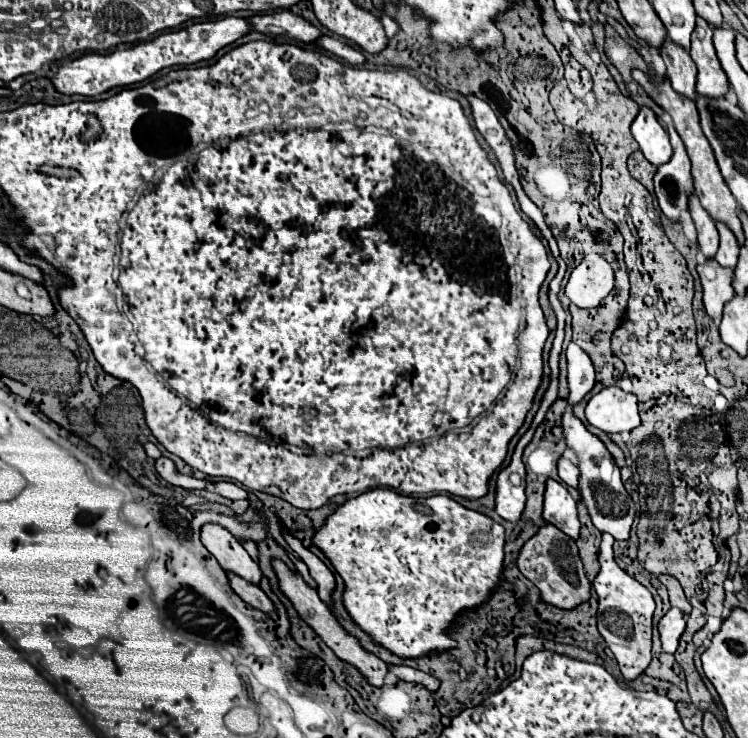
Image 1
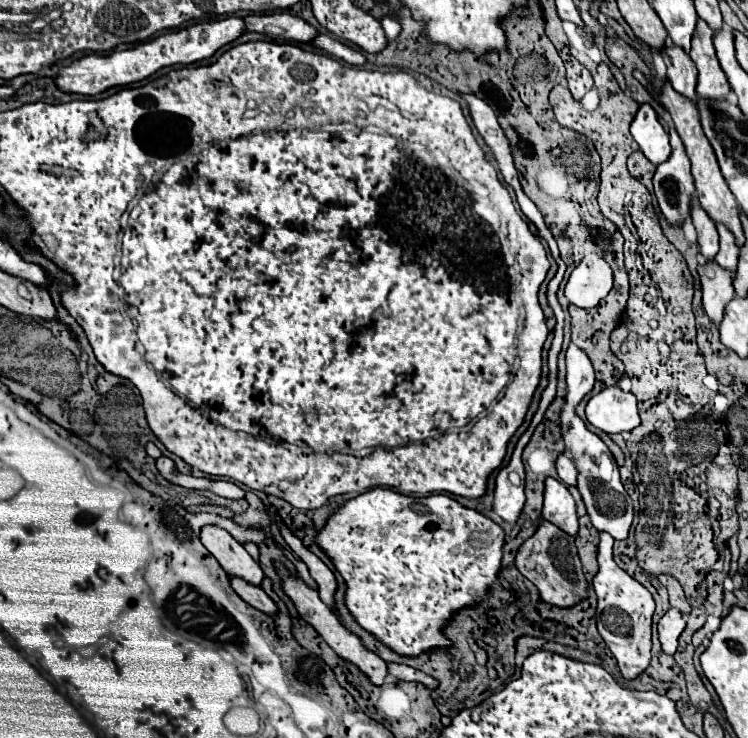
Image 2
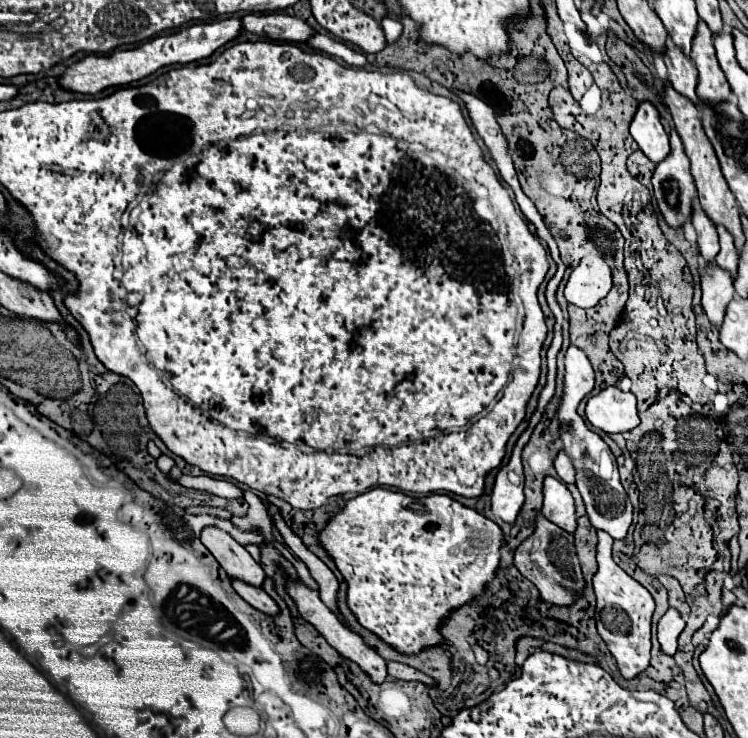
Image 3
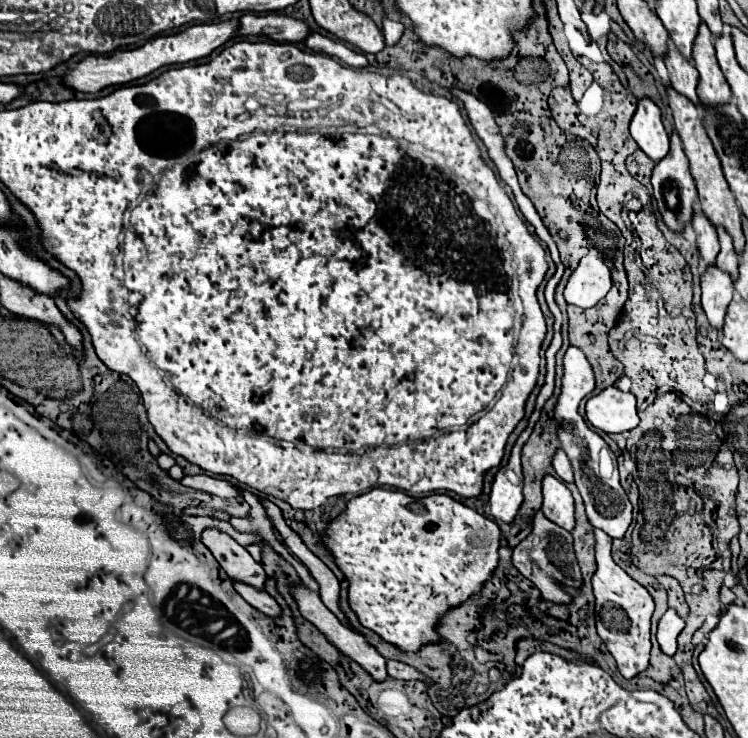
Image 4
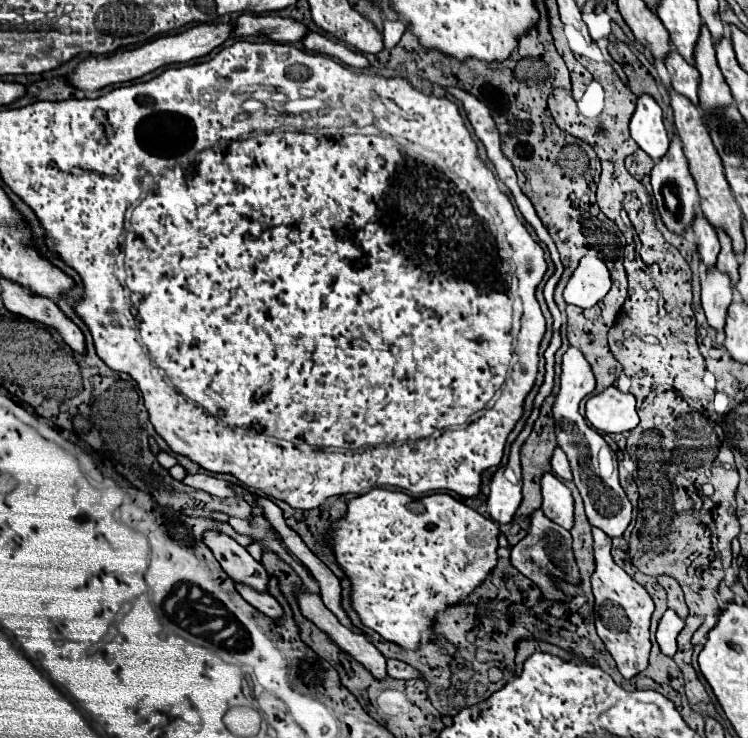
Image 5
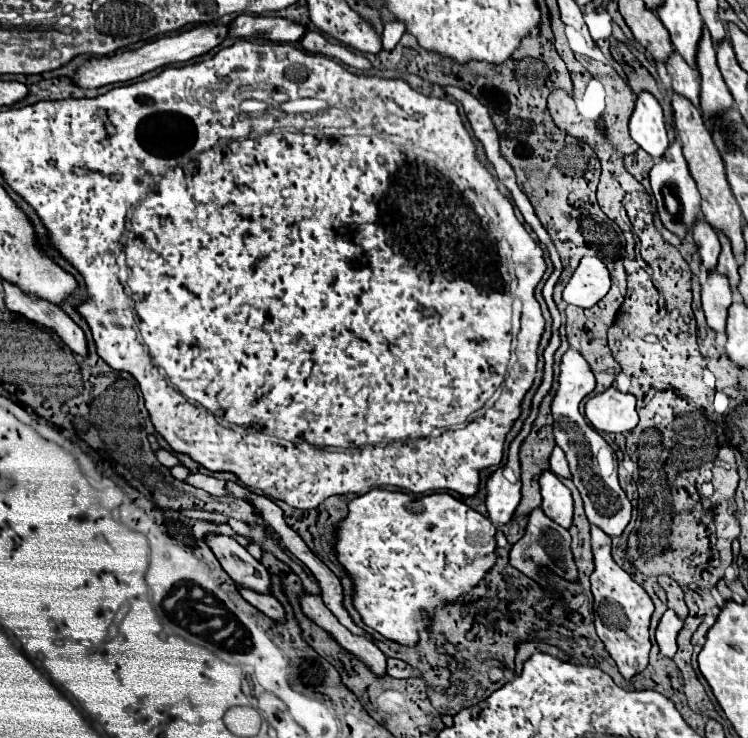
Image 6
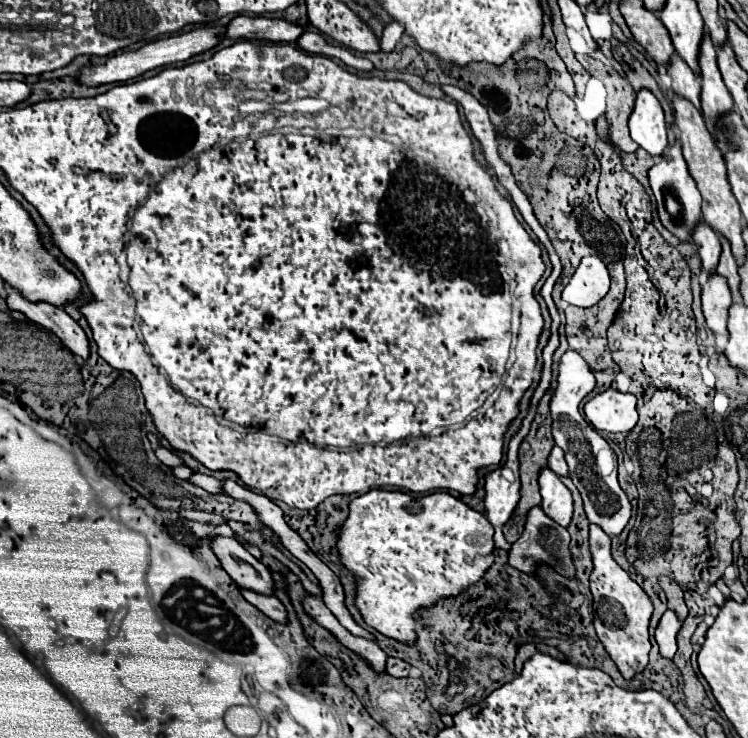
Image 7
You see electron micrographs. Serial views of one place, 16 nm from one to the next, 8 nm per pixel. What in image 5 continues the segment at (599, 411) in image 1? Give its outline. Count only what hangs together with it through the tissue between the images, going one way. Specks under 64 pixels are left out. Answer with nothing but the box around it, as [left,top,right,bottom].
[586,386,638,432]

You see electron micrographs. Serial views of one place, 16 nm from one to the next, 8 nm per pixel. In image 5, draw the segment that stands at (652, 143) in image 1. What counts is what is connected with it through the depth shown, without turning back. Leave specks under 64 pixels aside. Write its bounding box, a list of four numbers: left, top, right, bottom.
[630,94,668,160]

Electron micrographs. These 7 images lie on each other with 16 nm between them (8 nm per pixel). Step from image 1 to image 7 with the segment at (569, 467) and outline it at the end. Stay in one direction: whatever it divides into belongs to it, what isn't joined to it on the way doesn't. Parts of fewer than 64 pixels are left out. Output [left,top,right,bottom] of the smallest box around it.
[548,446,568,476]

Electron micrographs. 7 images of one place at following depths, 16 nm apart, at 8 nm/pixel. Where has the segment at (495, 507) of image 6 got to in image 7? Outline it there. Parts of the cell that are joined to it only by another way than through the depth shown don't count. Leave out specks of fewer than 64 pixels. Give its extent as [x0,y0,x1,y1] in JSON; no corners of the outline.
[484,468,520,530]

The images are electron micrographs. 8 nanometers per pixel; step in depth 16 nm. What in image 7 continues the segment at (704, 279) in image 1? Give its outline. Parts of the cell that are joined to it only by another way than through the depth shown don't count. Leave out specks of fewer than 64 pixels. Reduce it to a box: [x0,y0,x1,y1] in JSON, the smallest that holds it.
[702,274,732,340]

